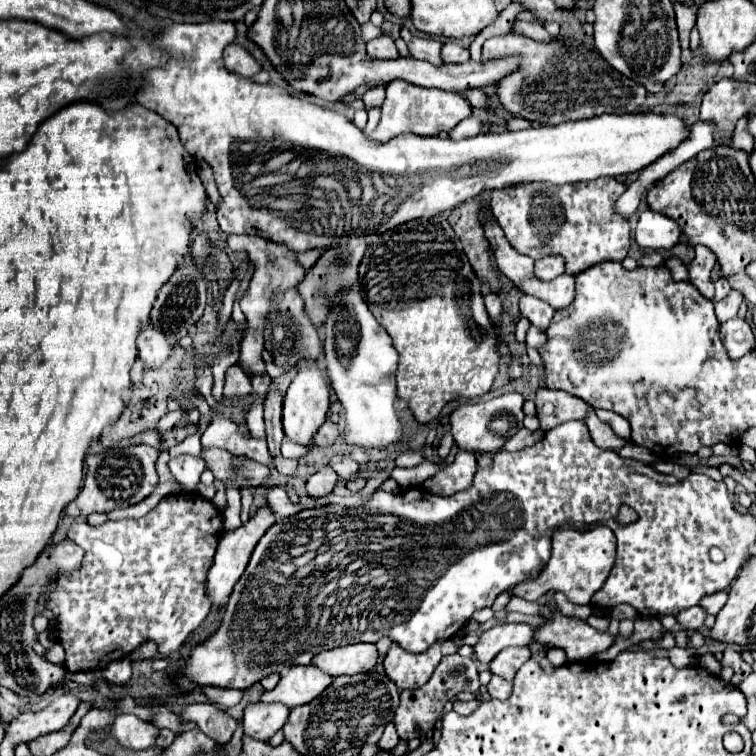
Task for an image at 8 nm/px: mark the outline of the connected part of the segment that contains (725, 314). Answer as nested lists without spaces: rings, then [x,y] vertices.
[[[732,290],[724,300],[716,302],[714,306],[716,306],[716,318],[718,318],[718,322],[726,322],[726,320],[734,318],[736,312],[738,312],[738,306],[742,304],[742,300],[744,300],[744,296],[740,292]]]

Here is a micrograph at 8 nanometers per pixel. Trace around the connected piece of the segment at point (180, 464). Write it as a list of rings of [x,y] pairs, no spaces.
[[[176,456],[168,462],[168,468],[172,472],[172,476],[184,486],[196,490],[198,482],[200,482],[200,474],[206,470],[206,460],[200,456]]]

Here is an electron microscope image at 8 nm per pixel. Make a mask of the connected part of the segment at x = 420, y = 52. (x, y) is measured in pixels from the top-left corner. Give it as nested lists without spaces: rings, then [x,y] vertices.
[[[402,28],[402,38],[410,50],[410,56],[416,58],[416,60],[426,60],[434,66],[440,66],[442,64],[442,58],[440,58],[440,48],[442,44],[436,42],[436,40],[430,40],[430,38],[420,38],[420,36],[412,36],[412,32],[408,28]]]

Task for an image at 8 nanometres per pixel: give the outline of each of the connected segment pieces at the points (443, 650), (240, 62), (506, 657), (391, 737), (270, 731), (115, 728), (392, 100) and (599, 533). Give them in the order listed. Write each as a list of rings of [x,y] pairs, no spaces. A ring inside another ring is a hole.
[[[446,640],[444,644],[432,644],[422,654],[412,654],[400,648],[398,644],[392,644],[388,648],[388,654],[384,658],[384,670],[390,680],[396,682],[398,688],[420,688],[424,686],[436,664],[442,660],[444,654],[454,654],[458,646],[452,640]]]
[[[236,42],[228,44],[228,48],[224,50],[224,64],[228,70],[238,72],[240,76],[254,76],[262,70],[260,62],[244,46]]]
[[[504,648],[496,654],[496,658],[490,664],[492,674],[498,674],[506,680],[512,680],[518,672],[518,668],[530,658],[530,650],[524,648]]]
[[[390,722],[386,728],[384,728],[384,734],[382,734],[382,738],[378,740],[378,746],[382,748],[382,750],[392,750],[396,744],[400,742],[400,738],[398,738],[398,734],[396,734],[396,728],[394,728],[394,724]]]
[[[256,702],[256,704],[250,704],[244,710],[244,718],[242,718],[244,734],[250,736],[250,738],[256,738],[260,742],[266,742],[278,730],[282,730],[282,726],[288,720],[288,714],[290,714],[290,710],[280,702],[272,702],[272,704]]]
[[[120,714],[110,726],[110,736],[124,748],[144,750],[154,746],[154,740],[158,738],[158,728],[136,718],[134,714]]]
[[[404,80],[390,82],[386,86],[386,100],[382,104],[382,118],[372,132],[372,138],[378,142],[388,142],[398,134],[418,134],[418,136],[434,136],[442,130],[450,132],[460,120],[472,114],[470,102],[458,92],[444,92],[438,88],[422,88],[416,84],[408,84]]]
[[[596,526],[586,532],[556,530],[552,536],[552,556],[546,568],[538,578],[516,586],[512,594],[524,600],[538,600],[548,592],[564,592],[566,598],[574,604],[590,604],[590,598],[602,588],[604,580],[610,574],[610,568],[614,564],[614,550],[616,536],[608,526]]]

